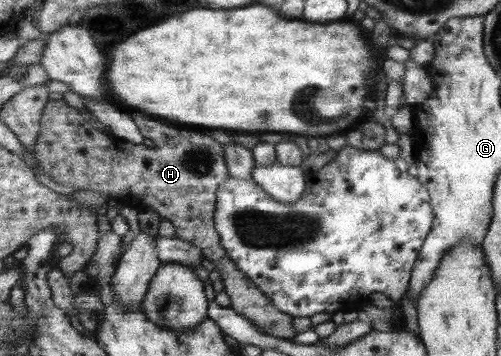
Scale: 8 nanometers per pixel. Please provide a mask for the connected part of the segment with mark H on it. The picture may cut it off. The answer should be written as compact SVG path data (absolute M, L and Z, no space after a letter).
M50 101L43 114L40 141L38 148L35 149L40 166L58 184L72 186L78 190L89 189L96 193L107 193L111 197L122 197L132 205L142 203L156 210L174 225L175 235L178 238L188 240L188 243L199 247L205 259L213 262L214 269L219 272L223 280L224 292L229 296L230 307L234 308L239 315L246 317L252 324L257 325L262 332L285 340L294 339L298 332L293 315L278 309L269 296L241 269L238 269L237 264L227 255L227 251L221 244L221 235L218 233L214 219L217 191L222 183L226 183L231 178L223 145L201 131L190 133L184 129L176 129L156 119L150 119L150 115L140 113L140 111L134 113L132 117L138 124L140 133L156 144L154 148L148 148L144 144L136 145L106 134L88 122L88 118L78 109L66 105L66 101Z

